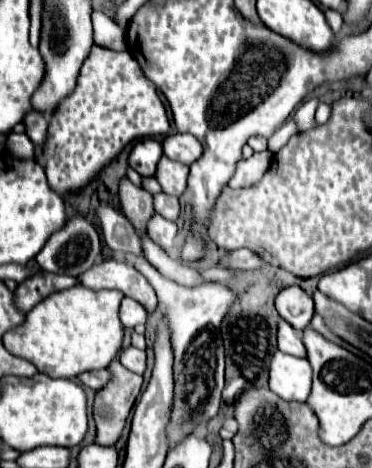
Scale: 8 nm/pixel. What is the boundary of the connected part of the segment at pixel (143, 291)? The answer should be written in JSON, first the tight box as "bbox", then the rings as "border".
{"bbox":[77,258,157,314],"border":[[[113,258],[97,262],[87,272],[77,276],[77,280],[81,286],[91,290],[119,290],[125,296],[141,302],[149,314],[157,308],[155,290],[151,288],[151,284],[147,284],[147,278],[127,262],[119,262]]]}

